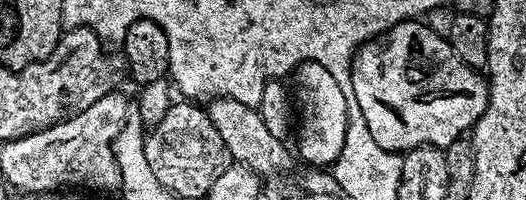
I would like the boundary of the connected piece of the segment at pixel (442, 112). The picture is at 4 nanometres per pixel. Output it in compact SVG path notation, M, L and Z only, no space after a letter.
M418 18L405 20L399 24L391 23L390 29L387 32L381 32L379 36L375 36L374 39L363 44L358 49L350 65L353 103L363 112L364 122L368 122L368 130L372 130L372 138L376 138L376 142L380 142L380 146L384 146L384 150L389 152L405 154L411 148L422 145L430 145L444 150L452 141L463 139L473 129L474 124L480 118L480 114L484 114L484 110L490 101L490 86L487 77L479 69L465 64L452 50L449 39L443 33L441 36L440 33L433 32L428 25L422 23L426 22Z

